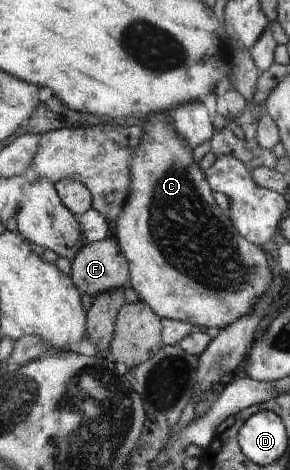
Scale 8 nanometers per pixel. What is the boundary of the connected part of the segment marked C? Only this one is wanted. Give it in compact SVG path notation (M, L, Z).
M154 115L148 116L148 125L143 128L146 131L146 139L137 149L137 154L133 157L133 162L130 162L130 171L132 172L132 179L129 185L128 200L124 203L121 213L112 222L112 235L121 243L121 250L125 254L125 258L129 260L129 274L131 279L131 287L139 295L140 301L149 304L149 307L158 315L170 318L171 320L180 320L186 322L192 327L199 329L207 329L208 332L214 333L222 328L228 327L231 323L241 319L247 312L253 311L260 299L266 296L272 287L272 273L270 267L266 265L266 255L260 249L260 246L251 244L249 240L241 236L237 228L234 227L233 220L218 207L214 201L213 190L209 186L208 177L204 177L204 173L200 171L200 167L194 163L192 159L192 151L190 146L186 143L184 137L180 137L168 121L169 115Z

